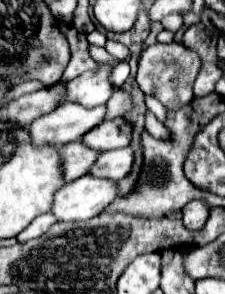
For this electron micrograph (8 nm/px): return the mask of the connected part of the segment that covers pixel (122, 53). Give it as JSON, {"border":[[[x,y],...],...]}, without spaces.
{"border":[[[107,40],[104,48],[120,61],[124,61],[130,53],[125,45],[114,40]]]}

